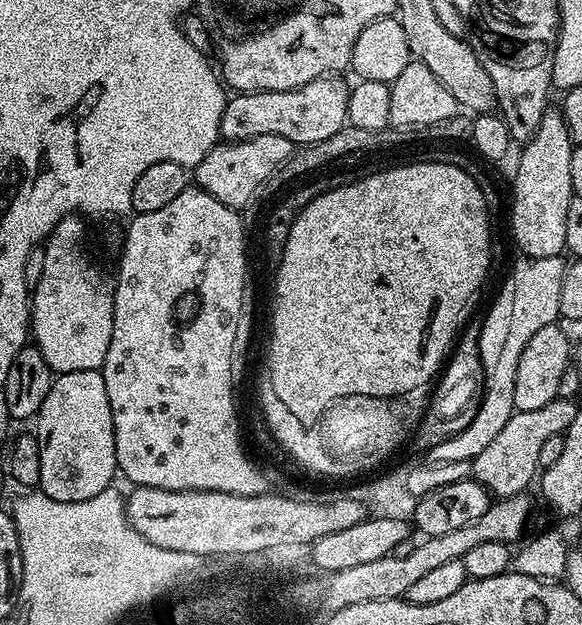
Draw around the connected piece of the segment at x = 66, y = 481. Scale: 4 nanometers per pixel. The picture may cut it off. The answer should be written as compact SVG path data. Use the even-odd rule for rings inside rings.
M100 370L56 374L46 400L42 400L42 408L36 413L34 425L42 456L39 493L55 502L81 502L113 485L112 477L118 474L114 420Z

